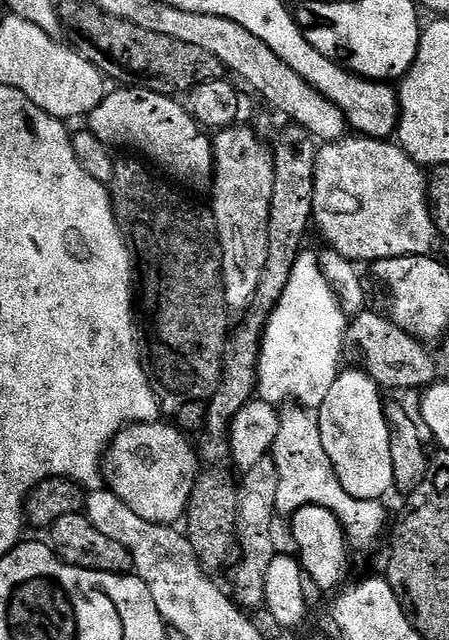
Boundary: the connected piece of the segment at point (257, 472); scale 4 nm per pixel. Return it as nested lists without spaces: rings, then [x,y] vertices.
[[[271,456],[263,457],[254,467],[243,474],[239,482],[240,502],[238,503],[238,519],[236,520],[236,540],[238,542],[238,564],[236,569],[236,593],[234,597],[245,610],[263,610],[266,595],[266,571],[270,571],[270,563],[278,556],[276,549],[276,520],[278,514],[278,467]]]

